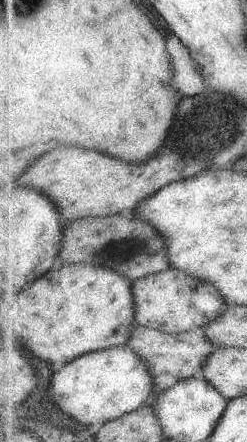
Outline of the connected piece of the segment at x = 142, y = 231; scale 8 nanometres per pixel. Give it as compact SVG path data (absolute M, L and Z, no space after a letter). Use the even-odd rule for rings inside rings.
M112 214L85 217L67 223L59 257L63 264L84 262L107 267L134 282L172 268L166 251L168 241L154 225L135 217L126 219Z

